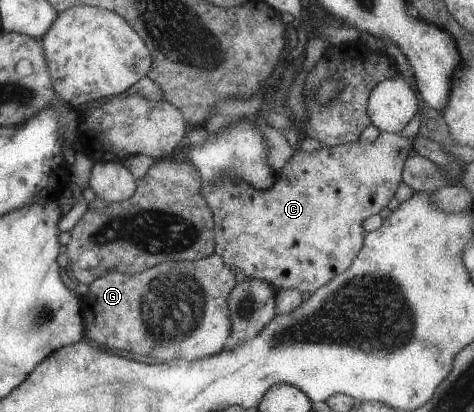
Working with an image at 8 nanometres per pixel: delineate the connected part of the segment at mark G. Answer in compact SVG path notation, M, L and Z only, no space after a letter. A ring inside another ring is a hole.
M211 254L210 256L201 258L197 261L170 261L158 263L152 268L144 269L139 273L121 273L111 272L105 273L92 281L88 289L88 294L80 298L81 315L84 321L85 334L88 338L97 345L112 348L112 350L124 350L124 352L134 352L134 354L144 354L144 356L152 356L158 360L165 360L166 363L174 359L186 359L187 361L195 361L207 356L215 355L225 348L226 339L231 333L231 314L229 307L229 294L236 286L235 271L231 266L228 266L219 254Z

